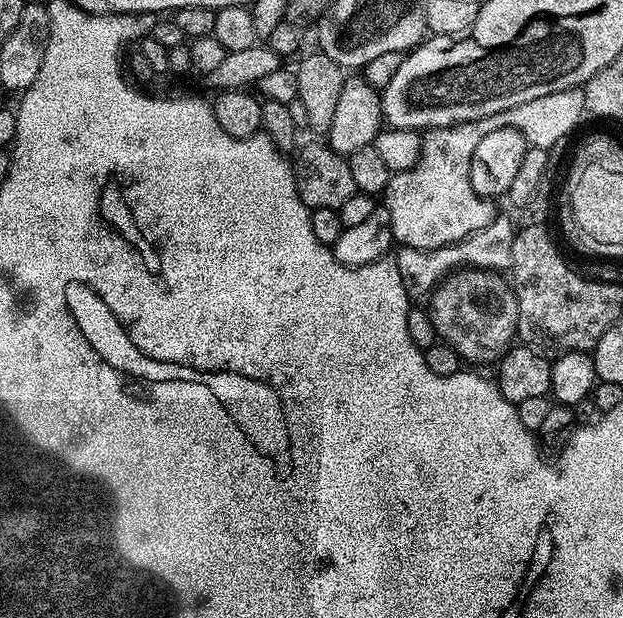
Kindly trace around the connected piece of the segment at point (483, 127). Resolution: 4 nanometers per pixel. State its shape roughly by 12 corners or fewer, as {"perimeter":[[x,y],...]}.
{"perimeter":[[572,86],[428,131],[383,193],[394,243],[439,249],[492,221],[469,179],[487,132],[552,151],[586,114]]}

